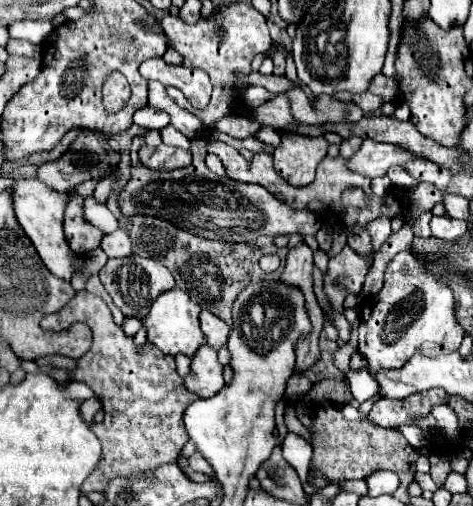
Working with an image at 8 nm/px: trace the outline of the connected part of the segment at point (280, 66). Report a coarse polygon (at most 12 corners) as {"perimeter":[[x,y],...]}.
{"perimeter":[[278,43],[272,47],[278,47],[272,55],[274,61],[274,73],[284,75],[284,63],[286,63],[286,51]]}

